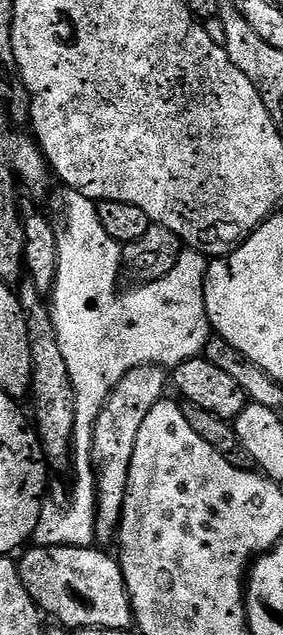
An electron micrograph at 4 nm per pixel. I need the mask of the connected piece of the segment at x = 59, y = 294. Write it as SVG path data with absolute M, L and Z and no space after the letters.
M66 187L60 188L55 205L59 208L57 217L57 279L55 289L49 295L51 317L57 327L61 343L61 355L69 367L69 379L73 379L75 392L75 440L73 442L73 474L75 482L71 485L71 498L67 505L44 504L37 519L35 545L49 547L77 547L85 549L96 544L95 540L95 472L91 466L93 451L93 427L97 415L107 405L109 395L121 383L129 371L142 365L174 367L182 361L188 361L204 352L207 340L212 336L211 320L207 317L205 307L205 279L207 278L208 258L194 251L184 251L177 267L156 281L144 281L136 284L136 289L128 293L119 293L119 269L124 268L123 250L113 239L109 239L105 227L101 227L99 210L96 202L83 197L77 191Z

